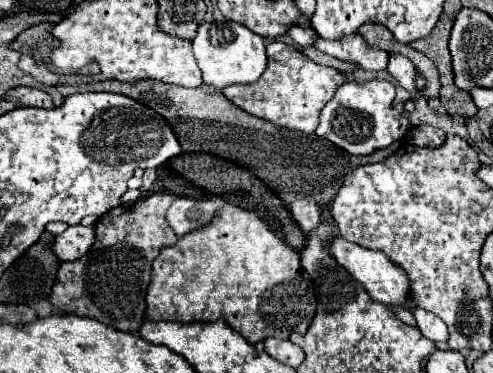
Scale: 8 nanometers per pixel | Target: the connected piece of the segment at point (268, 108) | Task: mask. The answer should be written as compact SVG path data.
M268 41L266 55L268 55L268 67L262 73L260 81L254 81L254 85L230 85L226 91L222 91L236 107L244 109L246 113L272 121L280 127L288 127L294 131L314 133L318 127L318 115L320 109L334 97L336 89L344 83L344 77L340 71L332 67L324 67L308 59L302 51L282 43L282 41Z

